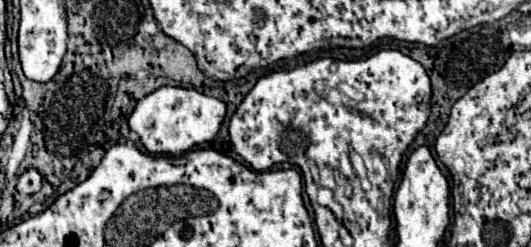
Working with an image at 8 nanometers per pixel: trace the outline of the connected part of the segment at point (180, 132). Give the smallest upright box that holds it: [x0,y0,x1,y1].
[128,87,226,155]

